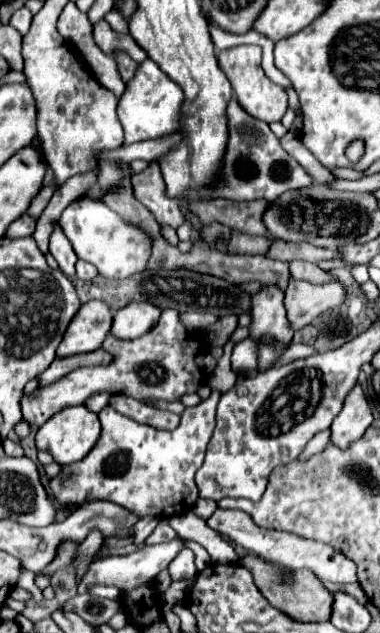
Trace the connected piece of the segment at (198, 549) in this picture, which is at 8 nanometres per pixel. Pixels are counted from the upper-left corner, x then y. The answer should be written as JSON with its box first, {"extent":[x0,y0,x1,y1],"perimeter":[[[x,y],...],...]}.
{"extent":[184,540,211,572],"perimeter":[[[184,540],[184,544],[194,552],[195,565],[199,572],[210,565],[211,558],[208,552],[200,544],[191,540]]]}

